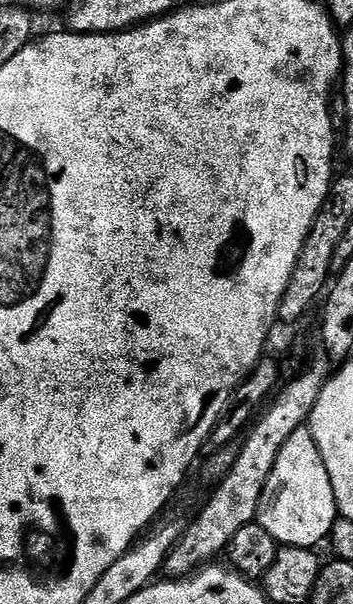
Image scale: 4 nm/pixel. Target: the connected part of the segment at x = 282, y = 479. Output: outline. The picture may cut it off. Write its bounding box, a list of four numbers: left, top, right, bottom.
[256,428,337,549]

